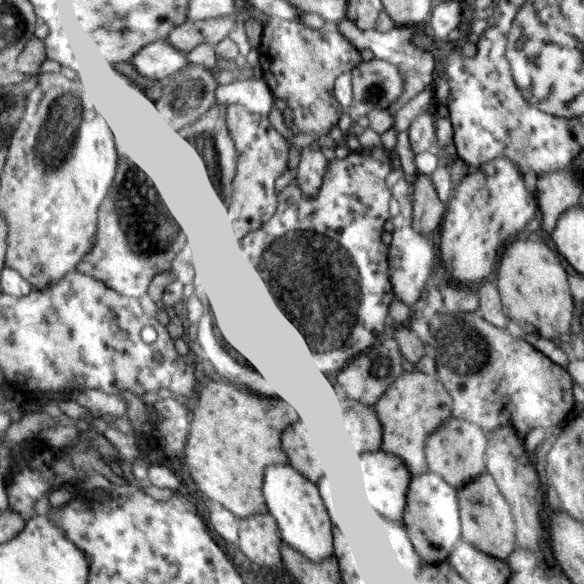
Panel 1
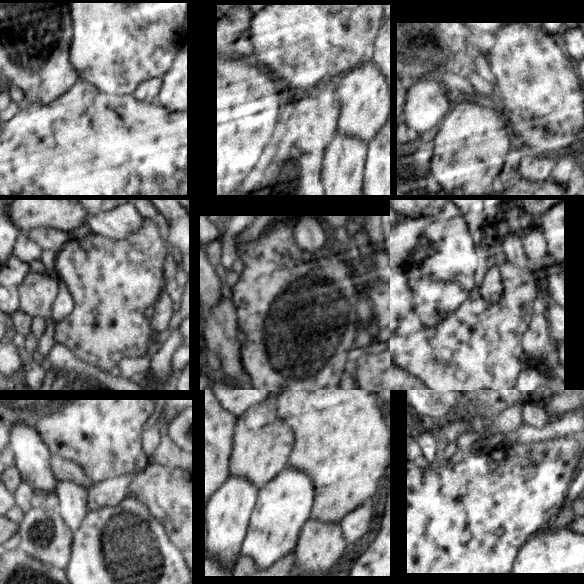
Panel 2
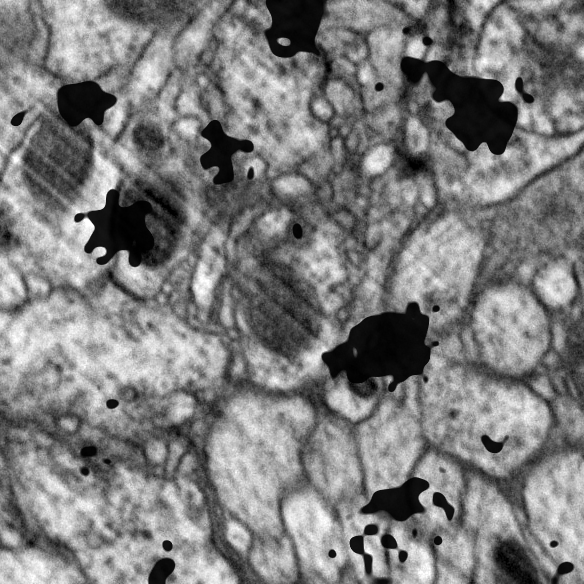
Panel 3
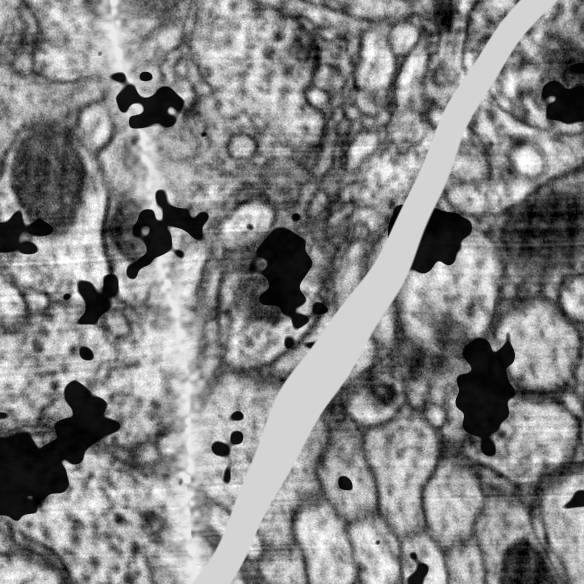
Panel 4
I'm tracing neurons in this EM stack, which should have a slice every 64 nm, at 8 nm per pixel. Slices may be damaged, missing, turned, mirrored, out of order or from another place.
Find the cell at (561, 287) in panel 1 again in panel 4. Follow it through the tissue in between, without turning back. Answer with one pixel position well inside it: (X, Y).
(539, 351)

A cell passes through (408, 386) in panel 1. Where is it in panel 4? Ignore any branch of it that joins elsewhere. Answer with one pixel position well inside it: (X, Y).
(402, 454)

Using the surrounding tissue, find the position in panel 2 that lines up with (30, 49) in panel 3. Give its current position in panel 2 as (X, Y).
(160, 448)

